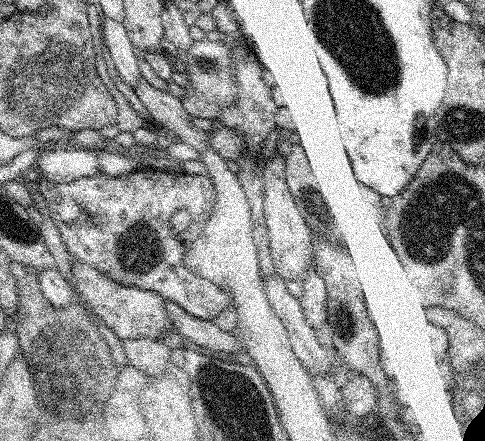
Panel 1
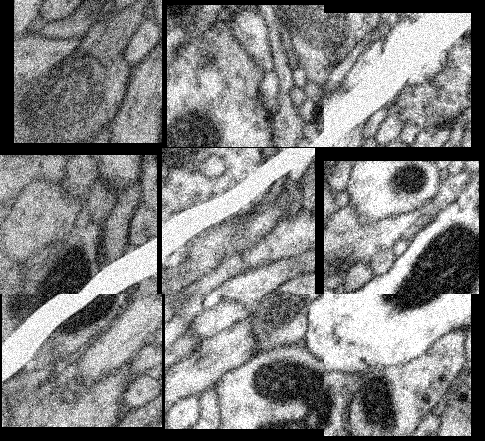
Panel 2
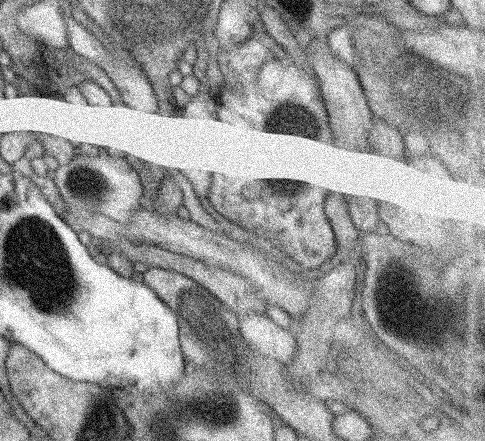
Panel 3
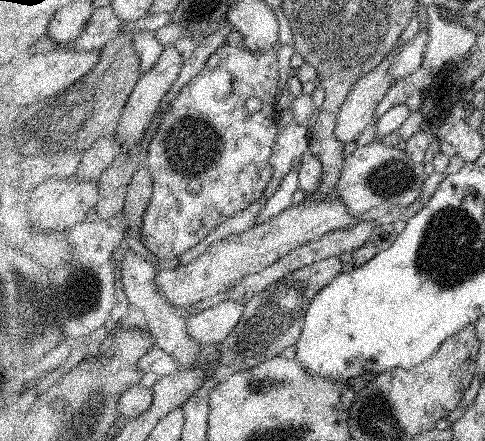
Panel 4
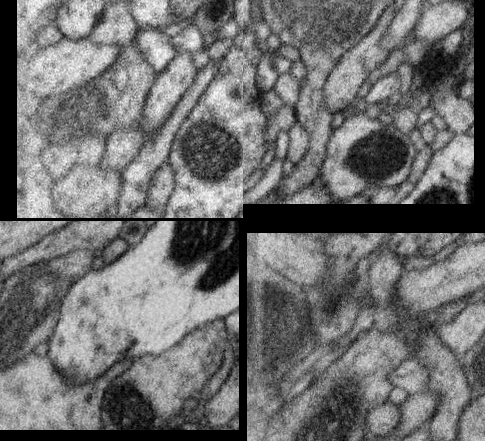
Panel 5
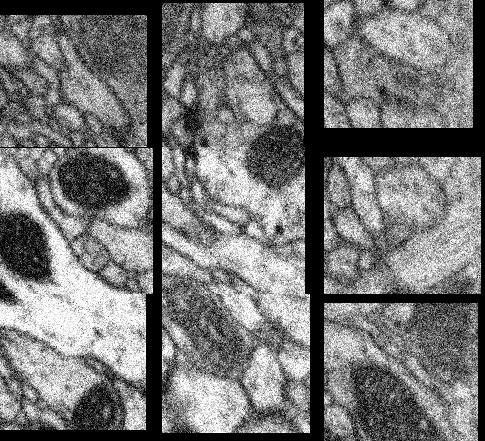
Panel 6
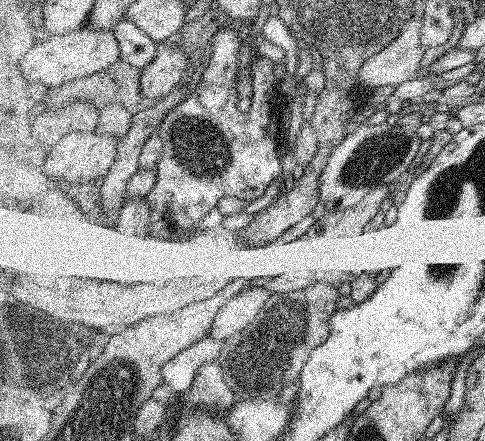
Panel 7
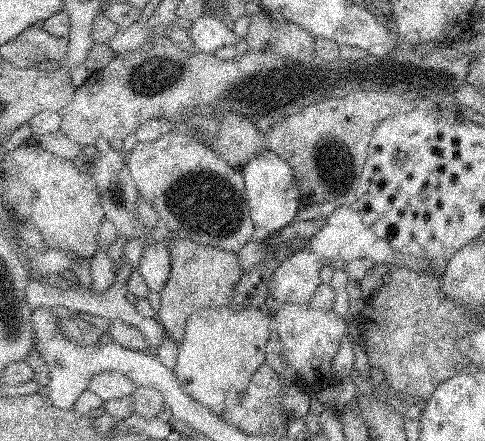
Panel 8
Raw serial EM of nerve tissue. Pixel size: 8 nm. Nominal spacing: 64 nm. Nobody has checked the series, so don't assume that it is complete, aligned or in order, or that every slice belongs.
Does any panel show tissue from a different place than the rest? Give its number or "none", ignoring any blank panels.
8

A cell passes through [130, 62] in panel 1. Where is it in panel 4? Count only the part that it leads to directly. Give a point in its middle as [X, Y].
[410, 60]

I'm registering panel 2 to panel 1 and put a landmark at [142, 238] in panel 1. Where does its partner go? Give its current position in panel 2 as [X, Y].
[203, 139]

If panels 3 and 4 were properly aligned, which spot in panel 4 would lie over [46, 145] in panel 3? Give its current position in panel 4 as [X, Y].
[434, 142]

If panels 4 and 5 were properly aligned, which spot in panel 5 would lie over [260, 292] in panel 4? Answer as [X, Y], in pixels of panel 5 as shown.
[14, 274]

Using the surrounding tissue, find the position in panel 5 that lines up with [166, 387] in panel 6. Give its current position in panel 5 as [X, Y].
[52, 390]

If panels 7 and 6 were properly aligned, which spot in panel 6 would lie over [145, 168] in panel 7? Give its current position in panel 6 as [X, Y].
[342, 201]

